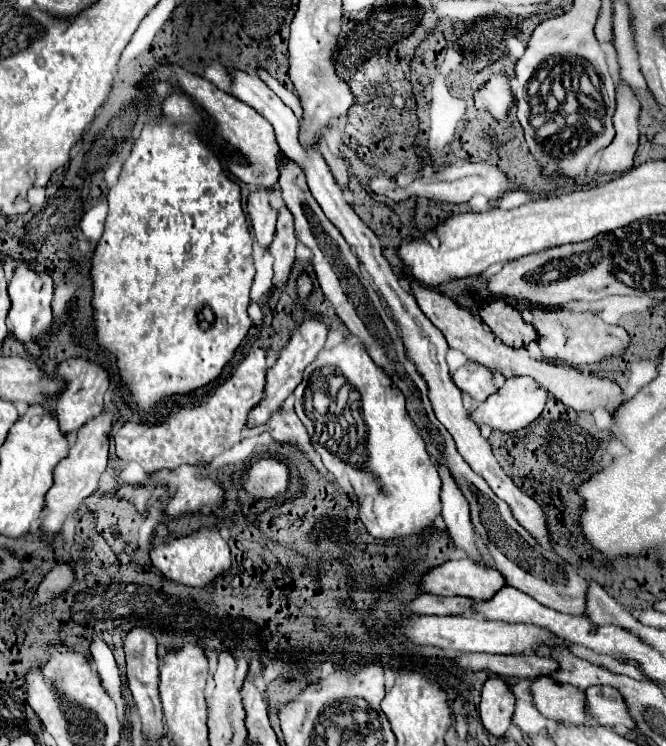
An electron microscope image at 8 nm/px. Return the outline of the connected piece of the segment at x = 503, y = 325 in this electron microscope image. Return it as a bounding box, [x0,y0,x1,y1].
[480,299,540,349]

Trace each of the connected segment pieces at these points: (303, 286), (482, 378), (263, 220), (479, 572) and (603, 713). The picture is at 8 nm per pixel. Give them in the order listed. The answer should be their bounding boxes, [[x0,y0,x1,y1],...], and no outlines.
[[296,271,314,301],[452,361,496,401],[248,189,276,247],[418,559,504,599],[584,687,634,729]]

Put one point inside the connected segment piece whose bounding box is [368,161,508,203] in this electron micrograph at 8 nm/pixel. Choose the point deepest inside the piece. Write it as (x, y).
(457, 183)

